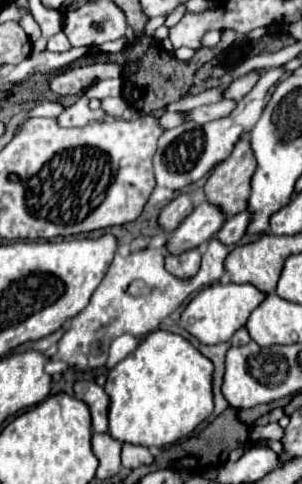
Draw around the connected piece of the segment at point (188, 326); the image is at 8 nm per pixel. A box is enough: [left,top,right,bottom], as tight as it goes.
[178,284,266,344]

